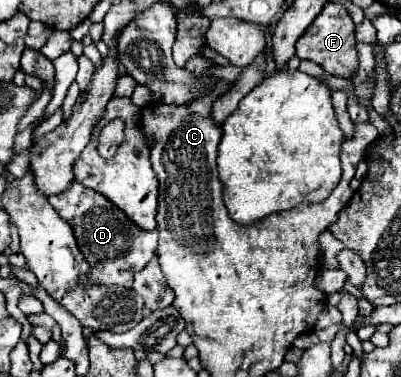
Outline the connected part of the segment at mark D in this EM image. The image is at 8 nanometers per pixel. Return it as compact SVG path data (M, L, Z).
M74 182L68 190L48 196L48 202L56 212L72 226L80 252L90 264L86 284L98 286L122 286L132 288L134 272L146 268L146 264L158 256L158 230L142 230L136 226L118 206L114 206L106 196Z

